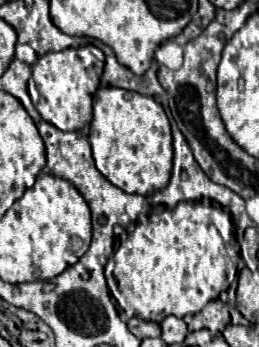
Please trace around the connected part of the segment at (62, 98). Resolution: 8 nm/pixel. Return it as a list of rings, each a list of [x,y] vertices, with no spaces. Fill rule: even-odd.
[[[93,45],[84,47],[75,50],[66,48],[62,52],[44,54],[31,67],[32,74],[27,87],[32,103],[46,122],[54,124],[60,130],[80,130],[92,120],[92,103],[101,74],[94,64],[105,56],[101,55],[102,51]],[[92,65],[97,68],[99,76],[95,77],[92,72],[89,72],[88,67]]]

